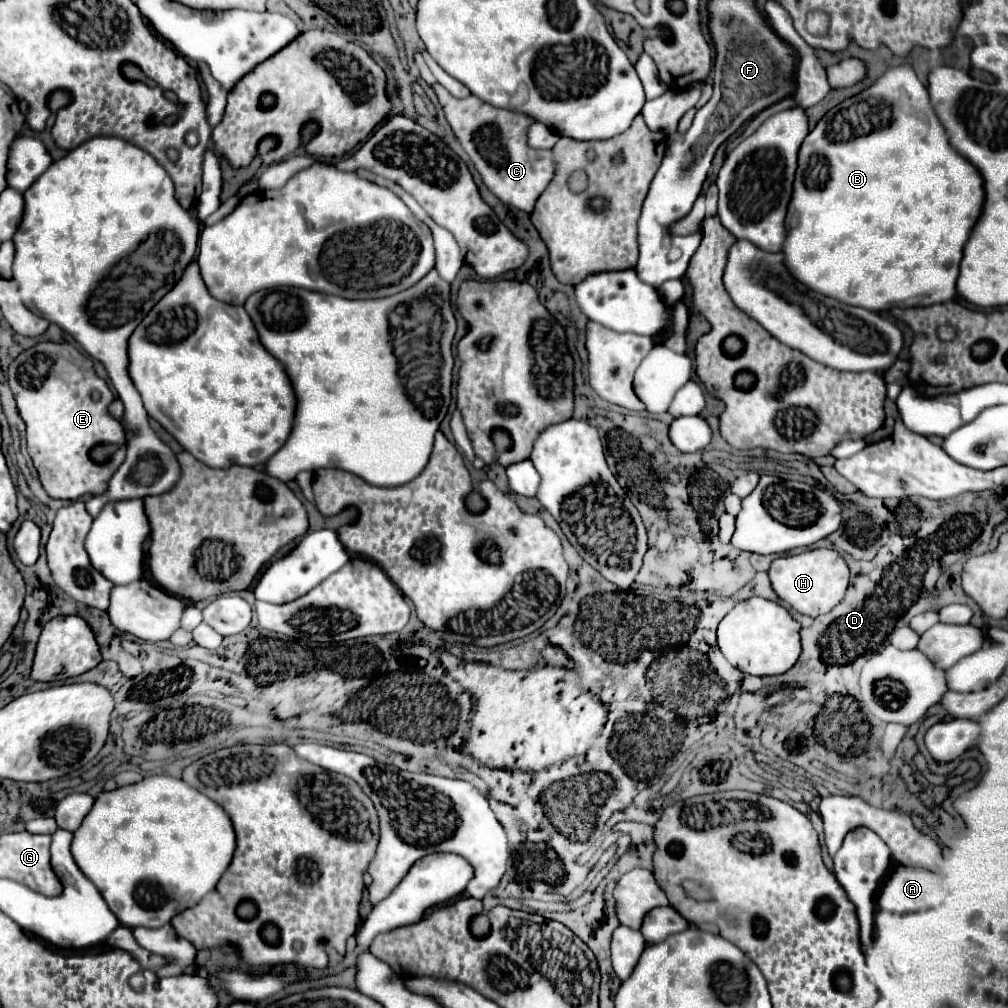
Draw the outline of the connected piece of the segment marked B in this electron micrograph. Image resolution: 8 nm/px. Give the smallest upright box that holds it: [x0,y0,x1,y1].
[782,64,984,312]

